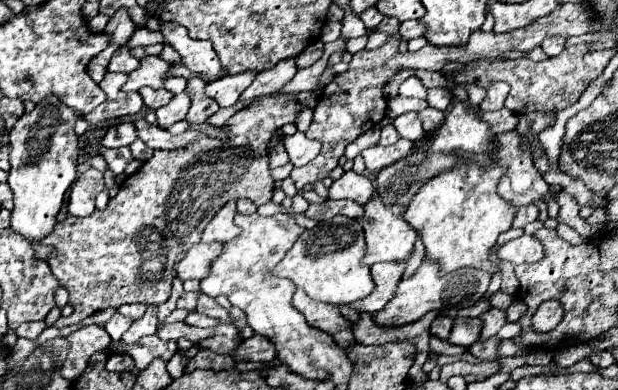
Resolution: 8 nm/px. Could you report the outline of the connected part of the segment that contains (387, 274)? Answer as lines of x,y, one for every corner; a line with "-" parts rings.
407,259
403,263
375,263
371,267
371,277
377,285
375,291
357,303
351,303
351,307
355,311
369,311
369,313
381,311
385,303
391,299
391,295
395,293
405,267
407,267

